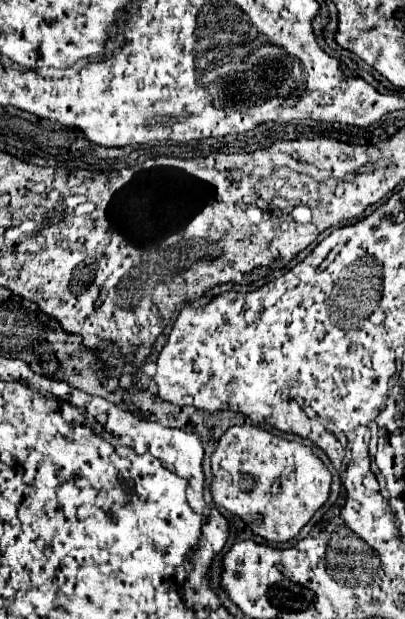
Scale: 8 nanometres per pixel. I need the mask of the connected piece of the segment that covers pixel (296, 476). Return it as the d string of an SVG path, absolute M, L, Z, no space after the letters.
M232 426L212 454L214 504L240 516L254 534L270 542L298 536L330 496L332 474L310 446L284 440L260 426Z

